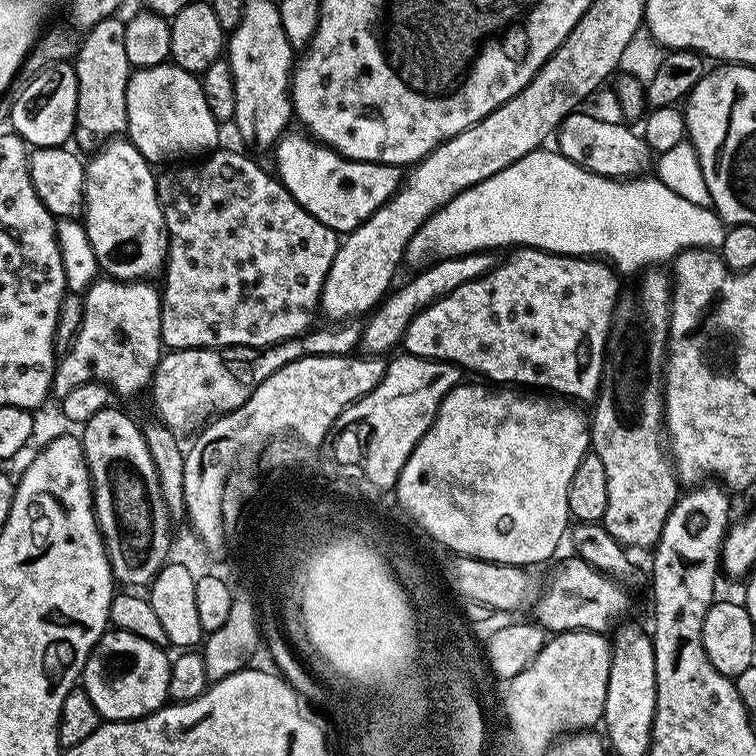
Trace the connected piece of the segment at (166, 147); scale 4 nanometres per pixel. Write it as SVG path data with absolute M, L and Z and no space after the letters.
M165 62L135 69L126 86L126 114L127 139L153 166L188 162L211 153L219 145L216 143L220 140L221 125L210 114L210 106L206 106L206 94L202 94L199 79L177 64Z

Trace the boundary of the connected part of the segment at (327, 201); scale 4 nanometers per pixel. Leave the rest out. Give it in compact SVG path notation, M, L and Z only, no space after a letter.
M285 134L276 141L274 153L276 152L275 175L286 191L298 201L306 211L318 222L326 227L333 228L337 234L347 234L356 229L360 224L370 218L395 192L400 191L402 183L402 172L394 164L371 164L365 160L347 160L340 156L332 148L325 148L323 144L309 138L307 135L292 136Z

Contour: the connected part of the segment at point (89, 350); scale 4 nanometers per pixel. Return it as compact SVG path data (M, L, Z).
M98 278L83 293L84 309L72 347L59 357L52 396L70 394L79 384L107 384L113 393L132 396L149 387L162 355L161 289L142 280Z

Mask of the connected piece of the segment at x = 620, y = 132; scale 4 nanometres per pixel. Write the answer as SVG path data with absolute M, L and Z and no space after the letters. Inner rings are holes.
M577 110L570 113L561 122L555 133L555 147L570 162L582 166L599 176L615 176L617 178L632 178L644 168L648 156L650 160L650 149L644 142L644 137L635 127L627 123L615 124L612 120L599 120L591 116L585 110Z

